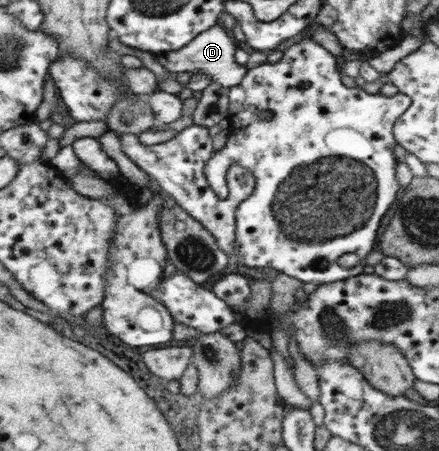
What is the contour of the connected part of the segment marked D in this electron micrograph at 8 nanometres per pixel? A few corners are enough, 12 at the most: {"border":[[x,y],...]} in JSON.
{"border":[[222,24],[155,55],[173,73],[238,86],[249,71]]}

